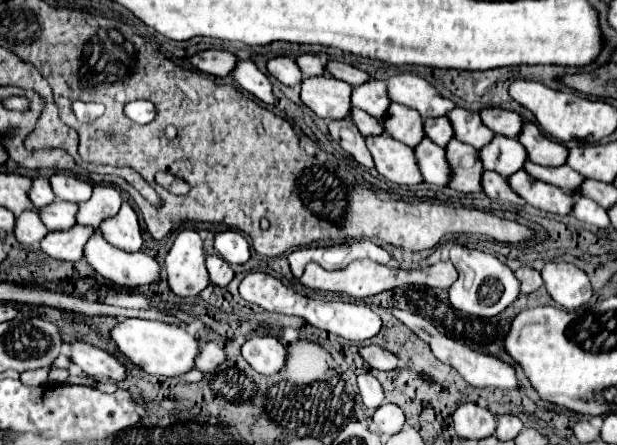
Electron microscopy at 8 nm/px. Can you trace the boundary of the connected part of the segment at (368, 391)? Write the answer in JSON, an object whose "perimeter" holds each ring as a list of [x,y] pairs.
{"perimeter":[[[363,373],[357,377],[357,383],[359,383],[359,391],[361,391],[361,397],[363,397],[363,403],[369,407],[369,409],[377,409],[385,403],[385,395],[383,395],[383,389],[381,389],[381,383],[371,375],[371,373]]]}

